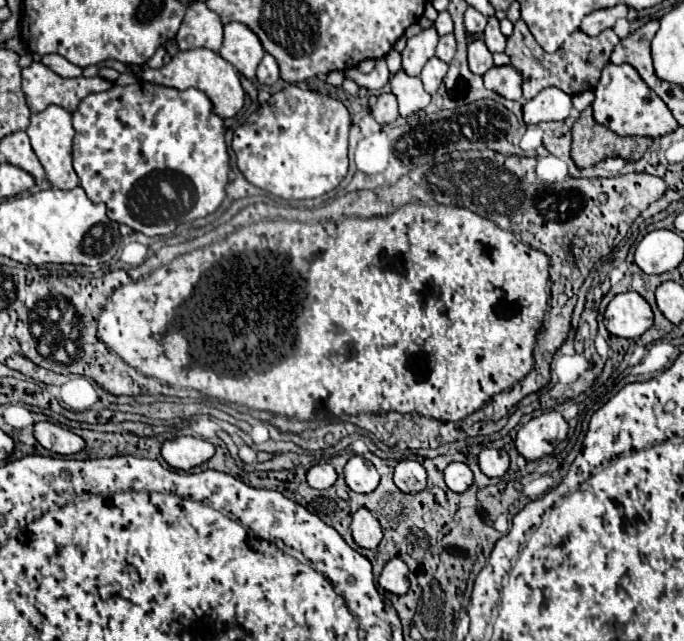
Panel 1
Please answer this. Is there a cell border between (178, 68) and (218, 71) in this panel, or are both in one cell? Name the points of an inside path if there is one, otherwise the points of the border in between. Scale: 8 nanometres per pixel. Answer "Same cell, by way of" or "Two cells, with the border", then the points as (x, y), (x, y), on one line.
Same cell, by way of (194, 73)

